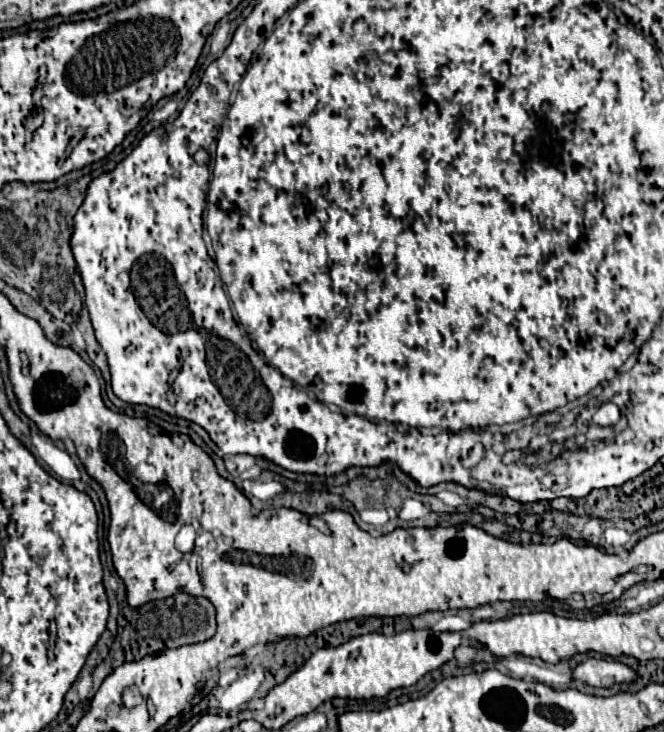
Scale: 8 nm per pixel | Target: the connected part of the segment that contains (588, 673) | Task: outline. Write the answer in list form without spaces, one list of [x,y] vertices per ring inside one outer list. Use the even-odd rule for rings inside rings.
[[[588,658],[572,670],[572,678],[580,680],[584,684],[590,684],[590,686],[606,688],[606,686],[612,686],[618,682],[634,682],[636,674],[632,668],[628,668],[620,662]]]

